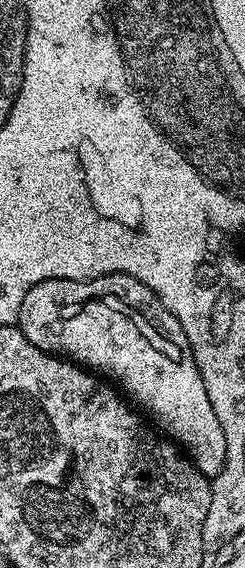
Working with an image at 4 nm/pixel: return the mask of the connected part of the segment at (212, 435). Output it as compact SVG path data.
M125 272L95 280L45 280L24 294L17 327L32 346L63 357L117 385L189 456L200 474L213 478L226 469L228 442L224 438L224 426L220 426L220 418L216 418L216 410L212 402L208 402L208 390L204 390L204 378L196 366L188 338L178 319L142 280L127 276Z

